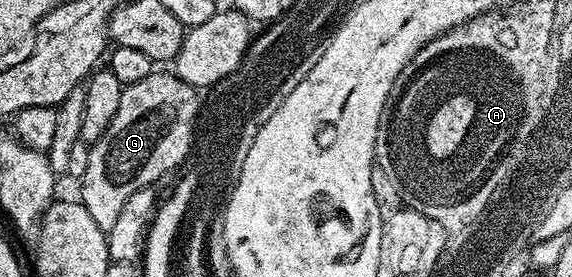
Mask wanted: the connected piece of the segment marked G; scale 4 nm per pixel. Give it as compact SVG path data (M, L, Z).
M154 71L139 83L125 85L122 99L118 103L118 112L114 119L110 119L110 127L106 127L106 131L98 140L91 142L86 171L79 182L81 185L78 200L86 207L86 211L90 211L90 216L100 229L107 231L113 227L118 213L130 195L148 186L155 186L155 181L166 176L175 165L175 169L183 166L190 151L192 133L195 132L195 121L201 106L202 101L197 90L172 71Z

